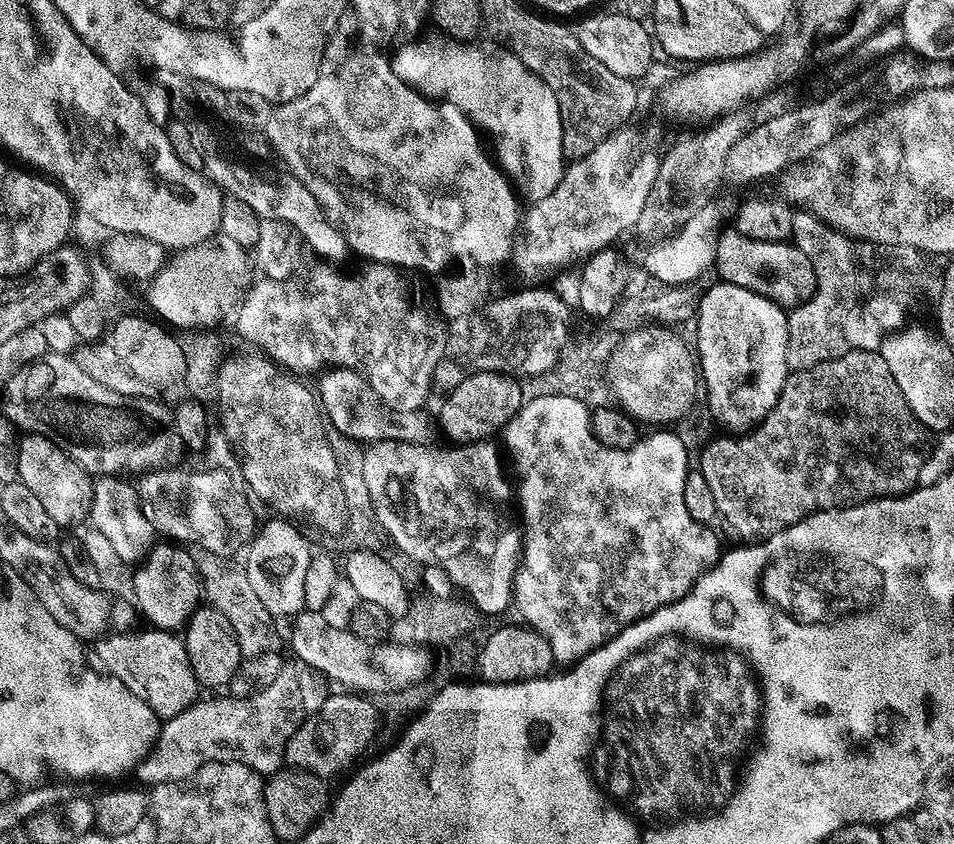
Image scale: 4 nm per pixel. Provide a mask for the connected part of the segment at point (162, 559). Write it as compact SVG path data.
M156 542L148 551L148 555L139 561L135 571L130 576L130 596L139 615L143 619L145 616L152 623L149 625L153 629L179 633L202 600L200 576L196 572L195 555L187 547L177 546L172 542Z

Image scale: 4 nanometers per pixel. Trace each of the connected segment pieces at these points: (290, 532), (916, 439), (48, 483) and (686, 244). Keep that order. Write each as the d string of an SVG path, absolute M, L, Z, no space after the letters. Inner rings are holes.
M273 518L262 524L261 532L253 535L246 548L250 587L254 589L254 594L258 594L258 602L262 602L274 618L292 618L305 611L302 593L306 590L306 566L310 566L314 552L308 549L308 540L299 530L287 519Z
M854 350L833 360L818 362L818 366L789 371L782 386L782 394L778 394L778 402L774 402L766 418L762 418L755 428L735 438L728 434L720 435L724 436L718 437L717 440L716 437L709 439L704 451L699 453L698 470L702 478L706 478L710 491L714 493L719 519L721 521L724 519L744 539L741 540L744 542L764 540L767 536L773 536L802 522L805 516L813 516L816 512L828 512L831 508L850 508L854 504L865 504L868 500L881 500L884 496L902 496L906 492L911 492L918 485L918 470L922 470L926 445L930 440L928 429L924 428L922 422L914 416L910 406L906 406L906 398L902 398L902 390L898 390L898 382L894 382L894 374L890 374L890 366L886 366L879 351L863 352L862 350Z
M24 434L19 437L16 449L19 483L30 486L50 518L57 526L80 524L89 519L92 510L93 477L78 462L71 460L62 449L41 436Z
M719 202L702 206L688 222L673 235L660 238L657 244L644 256L644 268L656 282L666 285L686 284L699 281L704 271L713 267L716 259L716 240L724 224L724 208Z

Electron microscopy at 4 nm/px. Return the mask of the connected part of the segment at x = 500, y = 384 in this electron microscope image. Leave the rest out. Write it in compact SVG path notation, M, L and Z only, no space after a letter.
M477 372L473 376L467 376L453 392L443 397L444 405L440 408L438 424L449 436L449 441L457 445L484 442L492 435L499 433L508 421L518 414L518 410L524 405L526 393L520 389L521 381L515 376L503 376L502 373Z

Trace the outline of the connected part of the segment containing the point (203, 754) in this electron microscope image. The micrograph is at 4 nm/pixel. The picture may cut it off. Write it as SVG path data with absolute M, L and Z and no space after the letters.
M292 658L289 661L289 664L288 661L281 663L278 678L274 678L274 682L249 691L252 693L242 697L241 700L231 700L230 697L224 696L228 694L217 695L220 696L217 700L200 698L182 714L163 721L160 726L160 735L156 737L156 743L134 769L134 776L141 780L139 783L148 784L144 786L155 786L182 782L191 777L192 773L199 770L204 763L213 760L245 764L261 774L281 771L286 742L290 740L294 730L302 726L302 722L306 722L309 716L314 715L323 706L330 694L330 689L327 688L330 684L325 677L300 660Z

